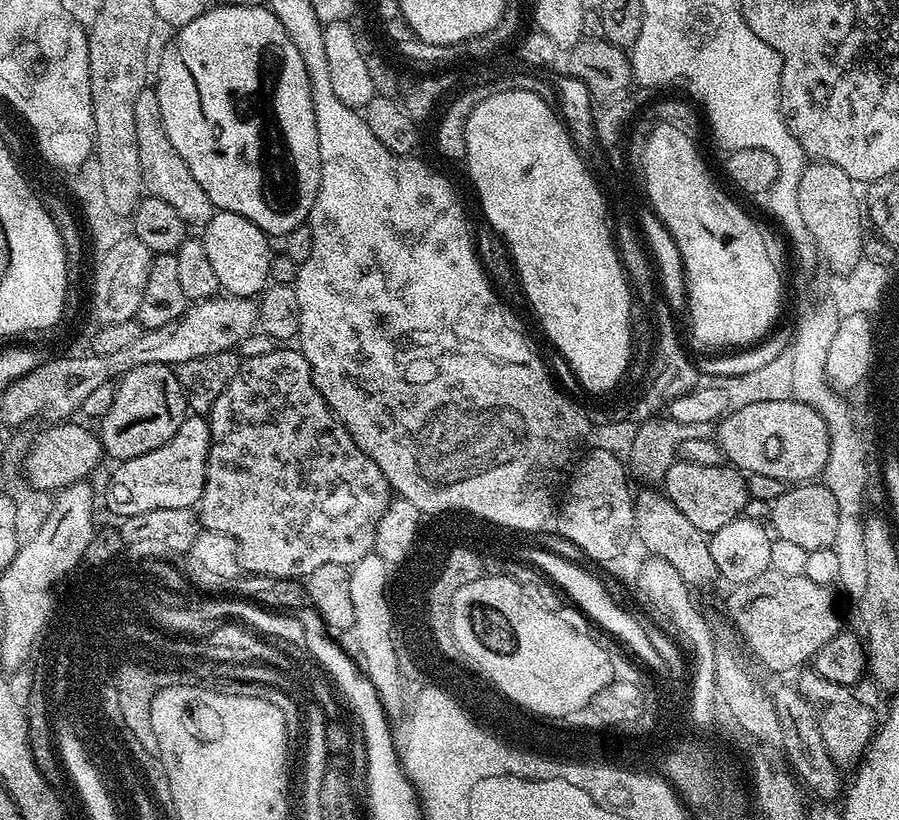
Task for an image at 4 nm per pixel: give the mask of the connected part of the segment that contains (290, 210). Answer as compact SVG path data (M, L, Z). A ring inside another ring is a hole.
M213 6L203 12L194 22L183 24L175 29L174 35L164 46L160 64L155 65L154 87L158 94L158 103L162 106L162 122L174 150L182 154L182 162L190 166L190 174L198 181L198 186L206 190L210 202L221 212L233 212L258 226L269 237L279 238L305 223L316 201L320 189L320 151L318 150L318 130L314 122L314 102L312 87L298 54L298 46L290 42L288 31L278 22L278 18L267 7L243 8L242 6Z

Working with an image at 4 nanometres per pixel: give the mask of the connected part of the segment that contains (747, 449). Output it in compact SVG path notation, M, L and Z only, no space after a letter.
M795 399L760 401L752 405L744 405L741 408L732 408L719 421L714 436L723 452L723 459L731 467L739 468L745 474L749 472L766 474L770 478L778 478L785 482L815 481L823 473L831 446L826 421L809 405Z

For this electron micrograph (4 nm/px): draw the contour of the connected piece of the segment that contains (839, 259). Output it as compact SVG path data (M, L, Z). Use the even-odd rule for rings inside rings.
M809 161L799 178L798 184L798 210L802 222L806 226L813 243L817 248L819 257L830 266L829 271L840 276L848 276L854 271L858 260L864 255L864 212L859 195L853 190L854 184L841 167L824 161Z

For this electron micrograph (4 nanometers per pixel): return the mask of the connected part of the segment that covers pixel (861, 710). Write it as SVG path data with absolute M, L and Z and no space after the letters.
M804 670L799 673L800 682L798 689L801 695L813 705L819 715L822 739L825 742L826 750L835 760L837 765L855 765L868 751L868 745L876 734L878 720L872 717L872 712L855 696L851 687L826 682L818 673L811 670Z

